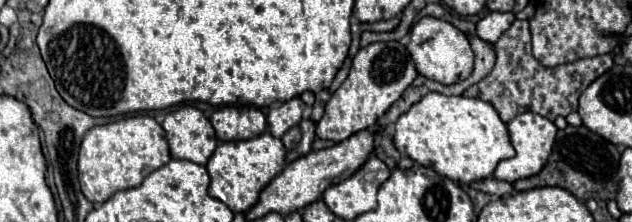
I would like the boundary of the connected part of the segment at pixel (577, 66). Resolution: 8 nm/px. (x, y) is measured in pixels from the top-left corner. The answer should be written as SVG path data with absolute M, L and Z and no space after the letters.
M514 20L512 26L502 34L502 38L494 44L496 48L496 64L494 70L480 80L478 84L470 86L464 96L480 98L490 102L504 122L510 122L514 116L522 112L536 112L546 116L548 120L556 120L558 116L568 116L578 108L578 96L604 72L614 66L612 54L600 54L592 58L580 58L562 66L542 66L532 56L530 46L530 30L528 20Z

